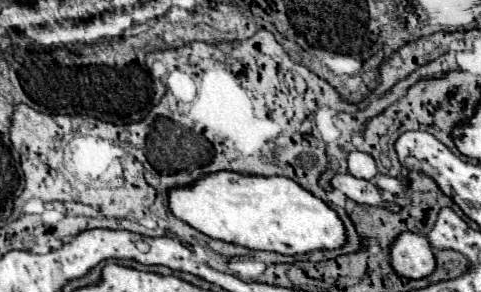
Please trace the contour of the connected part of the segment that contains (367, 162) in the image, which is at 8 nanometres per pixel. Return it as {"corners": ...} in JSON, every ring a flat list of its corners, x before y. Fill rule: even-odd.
{"corners":[[353,151,351,153,351,175,357,179,371,181,375,177,375,161,367,153]]}

